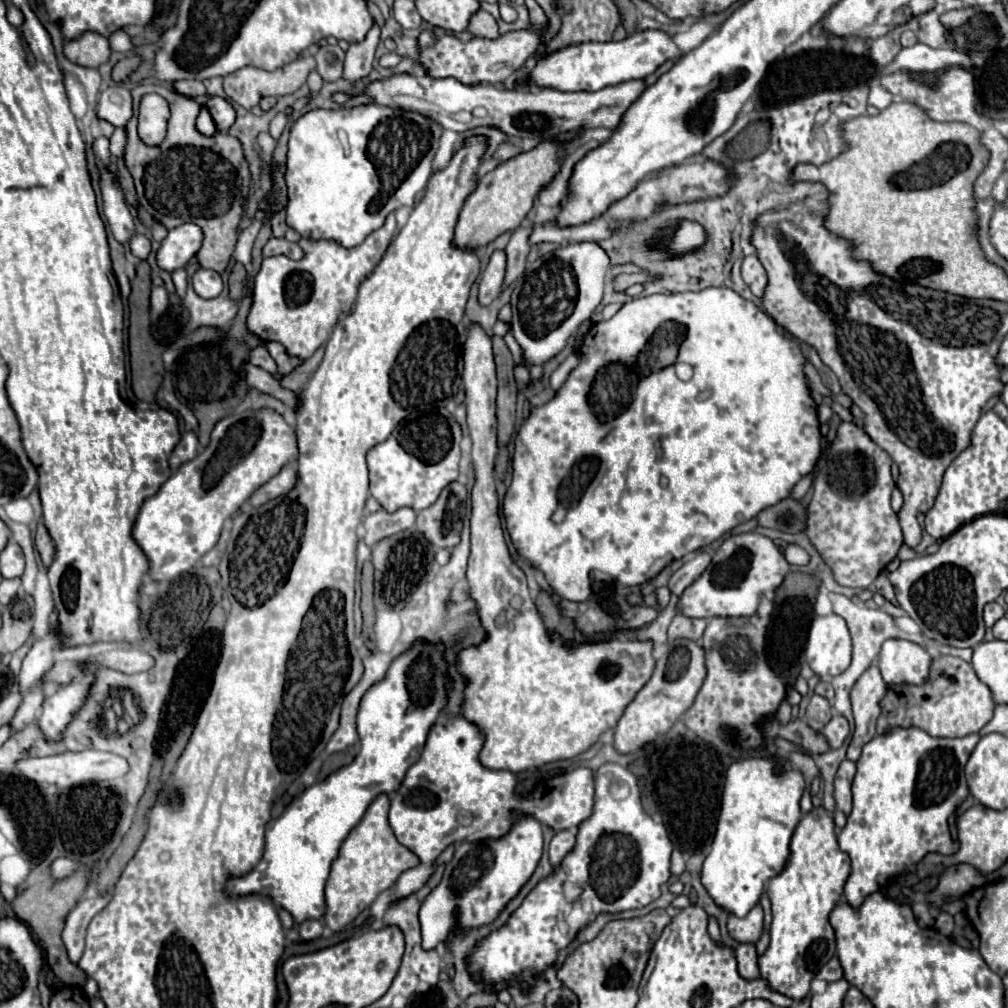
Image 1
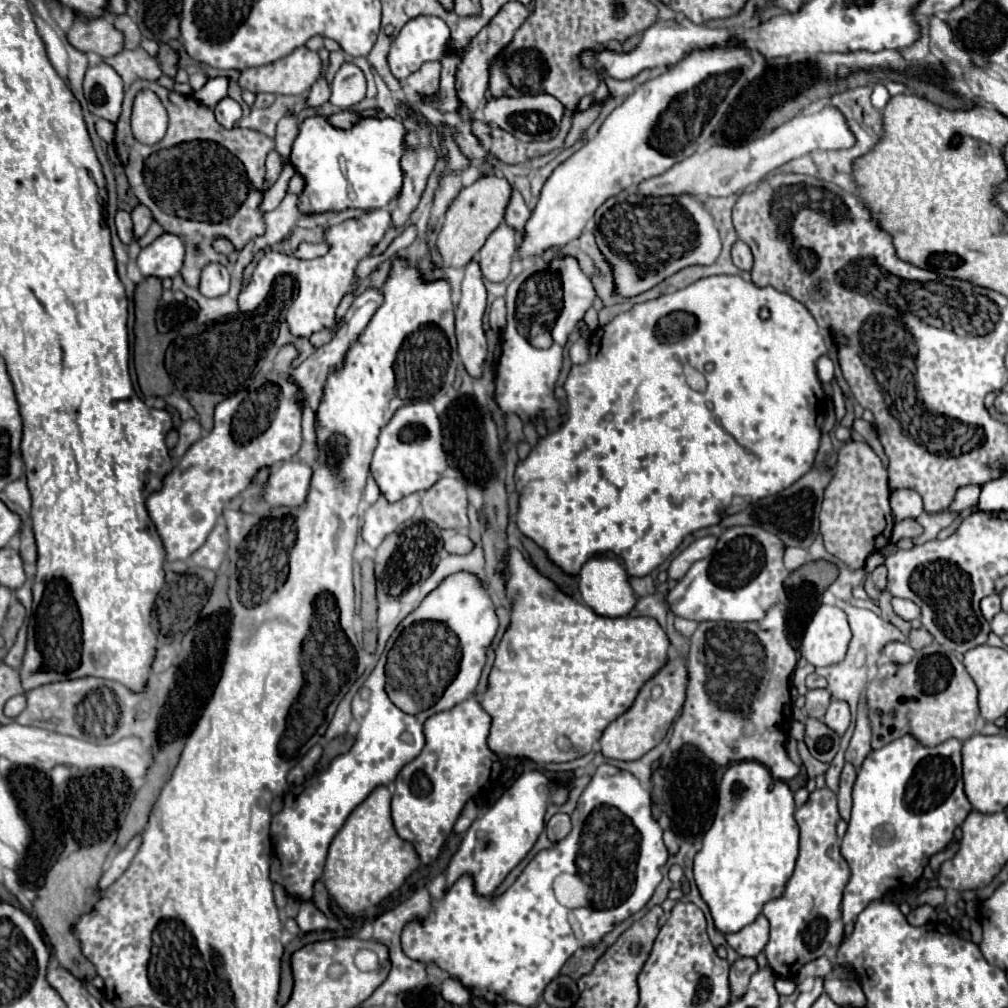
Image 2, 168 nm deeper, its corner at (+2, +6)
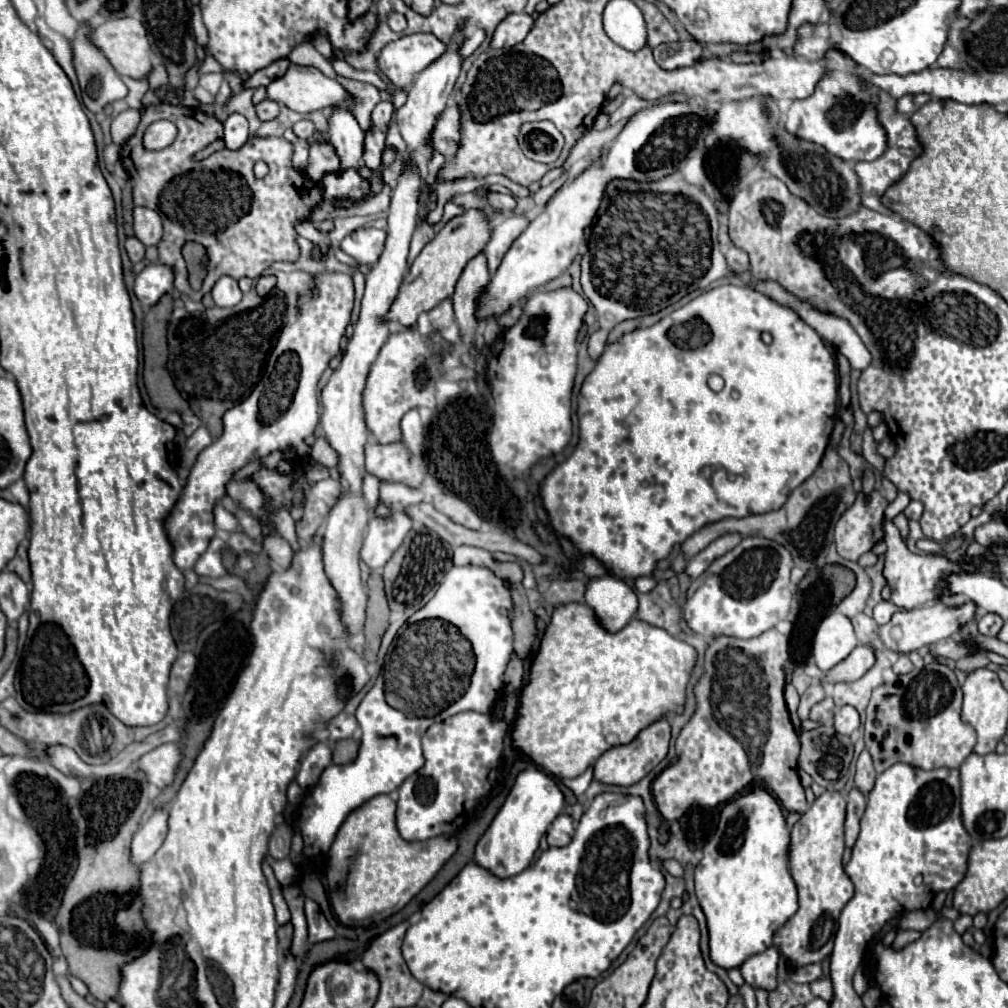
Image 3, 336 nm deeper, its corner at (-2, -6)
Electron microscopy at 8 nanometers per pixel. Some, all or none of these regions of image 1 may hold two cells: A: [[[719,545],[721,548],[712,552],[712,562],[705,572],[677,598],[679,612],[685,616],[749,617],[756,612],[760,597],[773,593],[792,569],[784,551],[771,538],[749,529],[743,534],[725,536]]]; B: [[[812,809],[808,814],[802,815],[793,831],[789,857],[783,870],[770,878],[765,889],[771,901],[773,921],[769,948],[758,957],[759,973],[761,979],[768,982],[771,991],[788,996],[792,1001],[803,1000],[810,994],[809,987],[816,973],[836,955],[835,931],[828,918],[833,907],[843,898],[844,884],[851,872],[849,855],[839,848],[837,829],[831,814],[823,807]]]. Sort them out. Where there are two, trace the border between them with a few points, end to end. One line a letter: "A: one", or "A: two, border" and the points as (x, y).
A: one
B: one

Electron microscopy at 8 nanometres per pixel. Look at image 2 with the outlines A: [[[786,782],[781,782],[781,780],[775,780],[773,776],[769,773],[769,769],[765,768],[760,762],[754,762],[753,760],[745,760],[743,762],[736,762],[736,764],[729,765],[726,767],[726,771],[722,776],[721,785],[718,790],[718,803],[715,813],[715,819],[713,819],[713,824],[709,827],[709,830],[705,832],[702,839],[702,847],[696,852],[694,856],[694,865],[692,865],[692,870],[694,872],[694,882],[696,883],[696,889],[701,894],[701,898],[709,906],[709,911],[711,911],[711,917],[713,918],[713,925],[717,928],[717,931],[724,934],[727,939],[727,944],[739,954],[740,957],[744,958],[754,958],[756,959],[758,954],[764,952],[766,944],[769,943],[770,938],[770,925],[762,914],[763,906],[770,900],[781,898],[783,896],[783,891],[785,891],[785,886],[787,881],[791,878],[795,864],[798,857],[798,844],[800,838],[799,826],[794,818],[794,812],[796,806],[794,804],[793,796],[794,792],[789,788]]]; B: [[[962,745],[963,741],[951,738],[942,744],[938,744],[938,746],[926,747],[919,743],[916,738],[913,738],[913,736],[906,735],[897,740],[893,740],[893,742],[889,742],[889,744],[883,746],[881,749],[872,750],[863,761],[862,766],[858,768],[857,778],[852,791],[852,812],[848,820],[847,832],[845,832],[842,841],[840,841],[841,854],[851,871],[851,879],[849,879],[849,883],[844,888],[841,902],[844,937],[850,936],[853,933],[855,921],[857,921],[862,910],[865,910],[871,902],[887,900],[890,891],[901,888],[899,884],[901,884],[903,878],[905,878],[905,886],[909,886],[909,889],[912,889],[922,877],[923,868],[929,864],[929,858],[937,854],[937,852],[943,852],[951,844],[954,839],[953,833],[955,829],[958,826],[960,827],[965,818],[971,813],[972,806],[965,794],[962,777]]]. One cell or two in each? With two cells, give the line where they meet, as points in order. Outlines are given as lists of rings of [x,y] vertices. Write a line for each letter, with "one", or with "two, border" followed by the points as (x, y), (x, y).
A: two, border (761, 912), (743, 928), (725, 935)
B: one

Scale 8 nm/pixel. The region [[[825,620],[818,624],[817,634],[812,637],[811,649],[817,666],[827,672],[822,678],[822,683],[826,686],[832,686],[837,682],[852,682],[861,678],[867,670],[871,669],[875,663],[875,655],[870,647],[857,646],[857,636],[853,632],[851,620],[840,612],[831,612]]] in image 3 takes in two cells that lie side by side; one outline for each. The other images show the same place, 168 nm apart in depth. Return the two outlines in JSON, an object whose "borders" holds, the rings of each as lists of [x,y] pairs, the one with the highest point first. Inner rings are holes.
{"borders":[[[[831,612],[818,624],[817,634],[812,637],[811,649],[817,666],[828,672],[843,662],[857,646],[851,620],[840,612]]],[[[856,646],[855,650],[837,666],[829,670],[822,678],[822,683],[826,686],[832,686],[837,682],[852,682],[861,678],[867,670],[871,669],[875,663],[875,655],[870,647]]]]}

